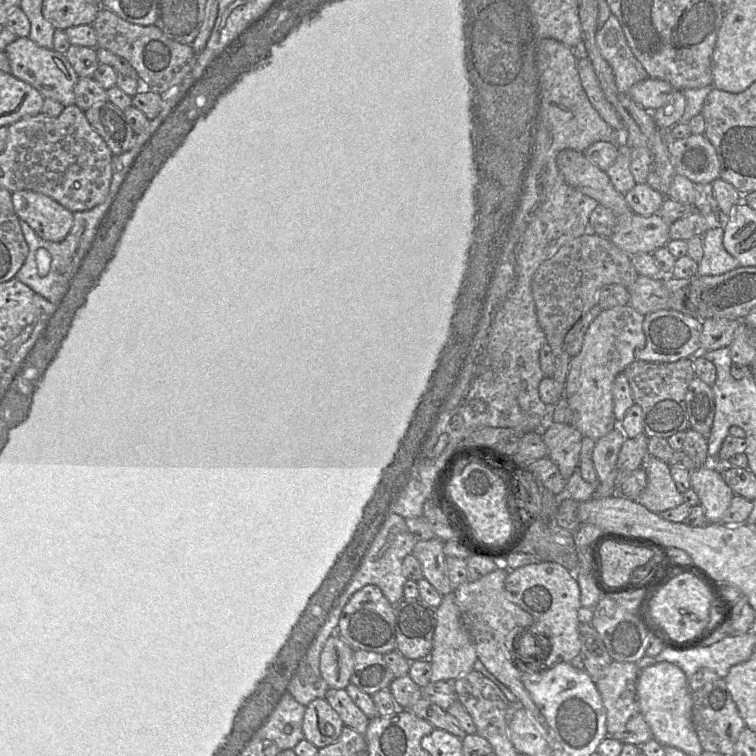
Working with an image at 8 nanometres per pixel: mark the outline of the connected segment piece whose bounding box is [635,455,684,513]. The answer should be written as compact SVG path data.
M648 455L645 469L646 485L635 501L655 513L675 508L684 503L683 495L676 487L667 462Z

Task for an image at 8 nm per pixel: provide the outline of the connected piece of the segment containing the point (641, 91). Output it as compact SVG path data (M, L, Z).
M648 77L635 83L628 94L641 107L653 112L667 102L674 91L675 89L668 82Z

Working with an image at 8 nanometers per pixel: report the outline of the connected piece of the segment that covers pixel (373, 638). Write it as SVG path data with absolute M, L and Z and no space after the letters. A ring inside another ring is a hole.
M367 585L348 601L340 617L337 634L353 650L366 650L382 655L396 649L395 611L382 591L375 585Z

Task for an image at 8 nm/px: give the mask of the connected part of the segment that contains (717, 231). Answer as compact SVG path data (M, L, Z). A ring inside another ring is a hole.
M717 225L703 234L703 257L698 262L697 275L721 275L740 266L724 248L723 234L723 225Z

